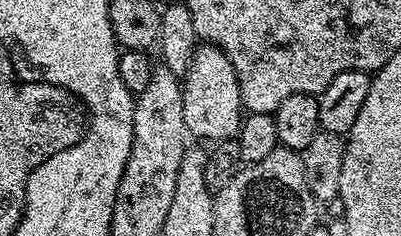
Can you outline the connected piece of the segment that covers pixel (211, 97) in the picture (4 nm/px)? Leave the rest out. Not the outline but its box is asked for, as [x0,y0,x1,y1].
[181,44,245,143]

